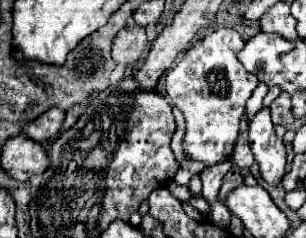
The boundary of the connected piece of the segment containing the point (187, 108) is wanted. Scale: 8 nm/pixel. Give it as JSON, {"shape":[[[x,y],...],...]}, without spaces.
{"shape":[[[216,29],[204,39],[192,43],[182,59],[166,73],[166,93],[170,101],[184,113],[186,133],[182,139],[184,155],[192,161],[216,165],[228,161],[238,137],[240,119],[246,101],[258,87],[258,79],[242,69],[236,53],[244,41],[234,29]]]}

